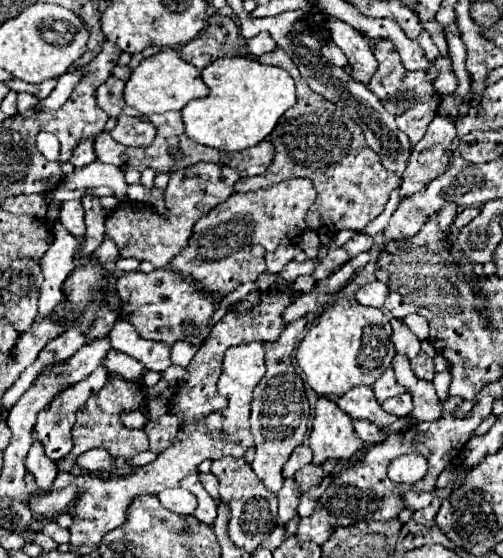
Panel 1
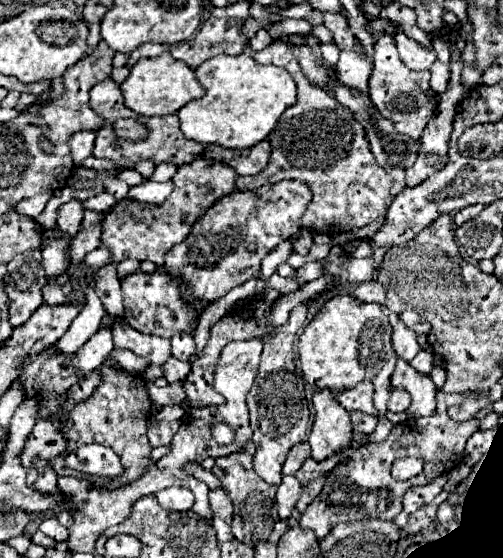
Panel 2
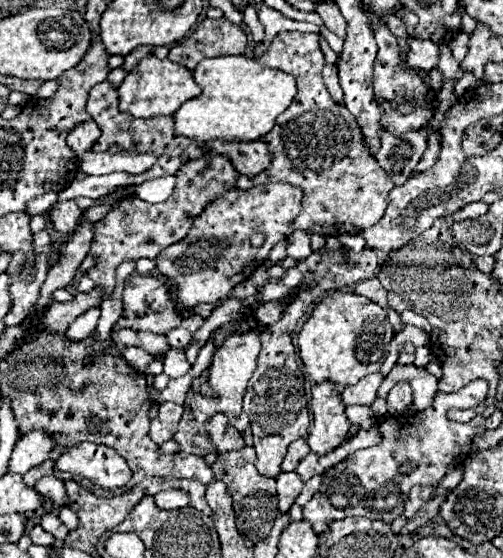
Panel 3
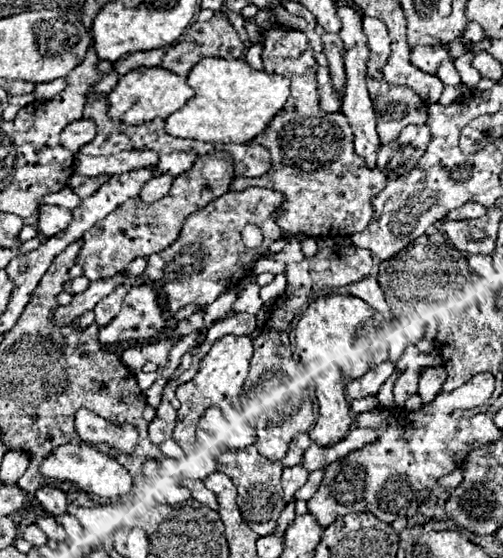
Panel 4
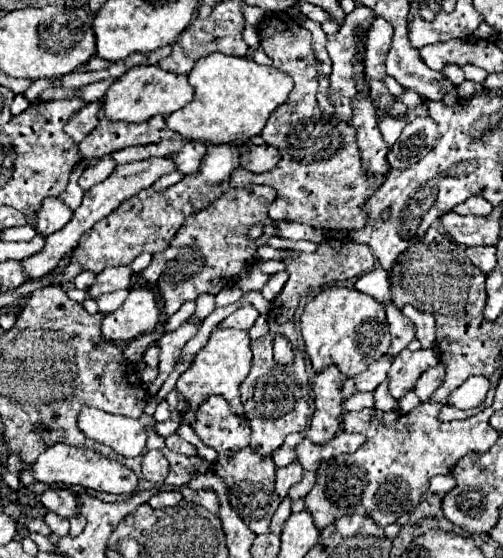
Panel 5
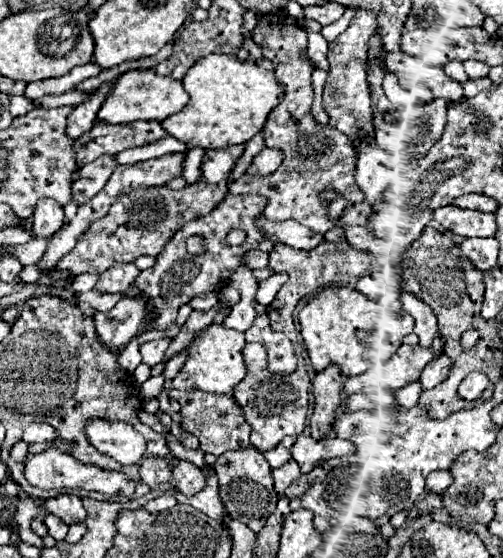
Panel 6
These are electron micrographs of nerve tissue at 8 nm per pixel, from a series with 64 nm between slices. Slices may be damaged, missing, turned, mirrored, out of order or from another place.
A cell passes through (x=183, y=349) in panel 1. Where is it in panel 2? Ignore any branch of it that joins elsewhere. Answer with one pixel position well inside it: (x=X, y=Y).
(x=184, y=345)

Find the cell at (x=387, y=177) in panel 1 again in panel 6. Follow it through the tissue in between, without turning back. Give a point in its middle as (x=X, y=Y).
(x=316, y=158)

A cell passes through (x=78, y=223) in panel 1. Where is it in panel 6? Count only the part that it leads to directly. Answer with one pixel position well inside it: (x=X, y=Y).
(x=49, y=219)

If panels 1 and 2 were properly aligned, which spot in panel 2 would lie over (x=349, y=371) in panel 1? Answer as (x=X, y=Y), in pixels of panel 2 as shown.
(x=349, y=371)

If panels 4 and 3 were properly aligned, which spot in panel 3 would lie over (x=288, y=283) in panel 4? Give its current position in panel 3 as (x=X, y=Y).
(x=292, y=280)

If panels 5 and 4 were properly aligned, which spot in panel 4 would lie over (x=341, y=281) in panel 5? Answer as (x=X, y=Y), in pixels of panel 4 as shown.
(x=337, y=284)

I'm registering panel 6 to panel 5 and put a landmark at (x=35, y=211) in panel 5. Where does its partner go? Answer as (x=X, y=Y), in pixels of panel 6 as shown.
(x=34, y=215)

